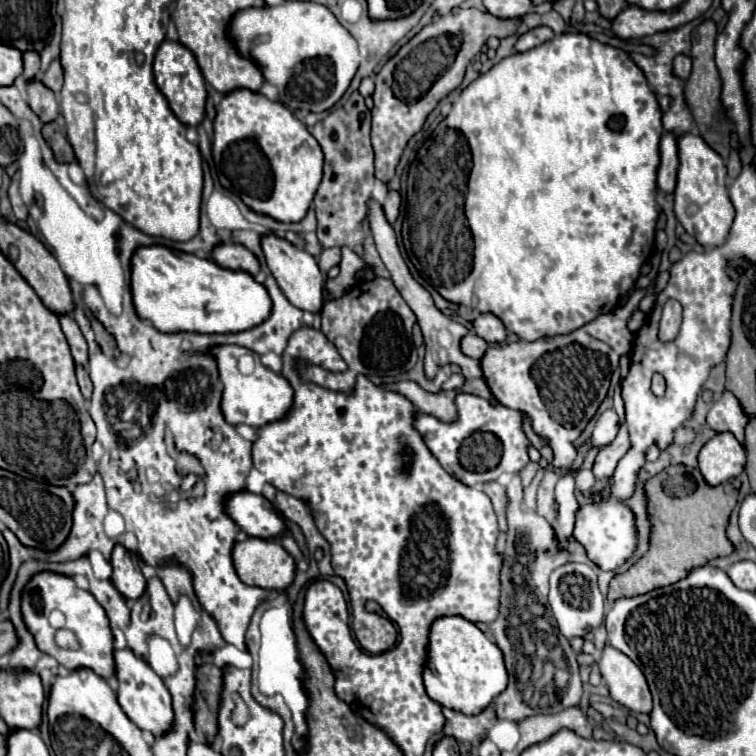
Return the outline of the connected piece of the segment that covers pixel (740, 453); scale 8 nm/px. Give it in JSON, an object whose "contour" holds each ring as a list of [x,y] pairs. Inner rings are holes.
{"contour":[[[732,433],[714,435],[698,455],[700,471],[710,485],[720,485],[738,477],[746,465],[746,451]]]}

